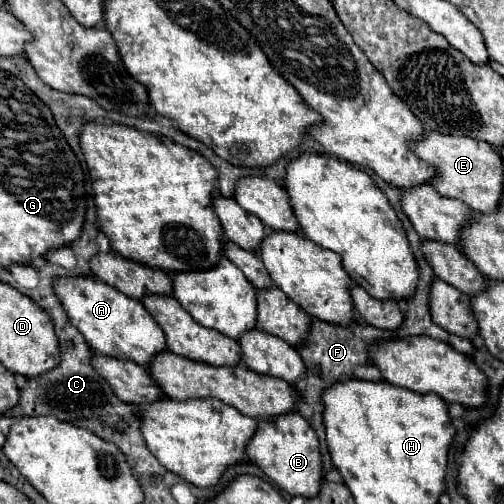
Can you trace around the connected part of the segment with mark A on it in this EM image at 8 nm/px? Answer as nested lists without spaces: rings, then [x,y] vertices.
[[[59,278],[55,282],[55,292],[69,314],[73,326],[85,336],[97,354],[105,354],[119,360],[133,360],[137,364],[151,364],[155,352],[165,352],[165,334],[159,324],[151,318],[139,300],[133,300],[119,292],[117,288],[97,280],[97,278]]]

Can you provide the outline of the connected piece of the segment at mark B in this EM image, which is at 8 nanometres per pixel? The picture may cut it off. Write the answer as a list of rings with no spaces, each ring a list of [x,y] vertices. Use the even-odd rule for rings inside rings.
[[[299,412],[283,414],[275,420],[259,420],[259,428],[247,444],[247,454],[281,490],[291,496],[317,496],[323,482],[323,456],[315,430],[299,416]]]

